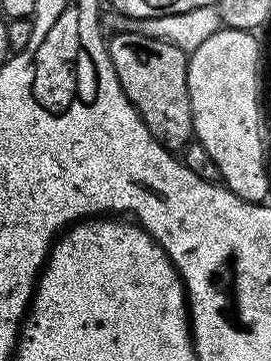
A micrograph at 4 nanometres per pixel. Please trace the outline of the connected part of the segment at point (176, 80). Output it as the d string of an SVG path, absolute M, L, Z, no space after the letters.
M116 31L112 36L105 44L107 57L115 67L125 98L129 98L155 141L172 150L185 149L195 135L189 102L188 53L168 41L143 37L141 33Z

